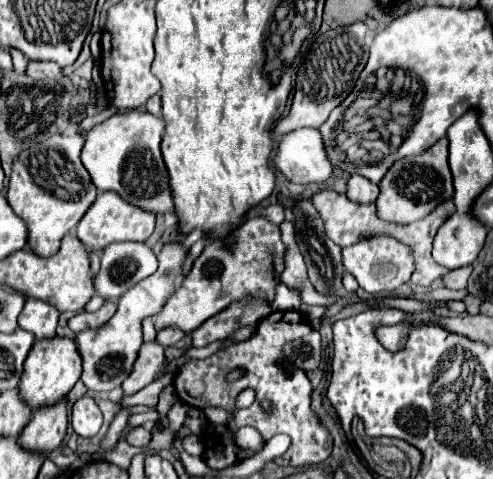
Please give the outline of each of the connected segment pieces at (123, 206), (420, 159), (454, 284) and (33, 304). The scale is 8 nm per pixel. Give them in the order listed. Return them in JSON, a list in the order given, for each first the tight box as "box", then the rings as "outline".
[{"box":[78,192,154,250],"outline":[[[100,192],[90,210],[78,222],[78,238],[92,250],[104,250],[112,242],[146,242],[154,230],[154,214],[138,206],[126,204],[116,192]]]},{"box":[376,138,454,222],"outline":[[[440,138],[434,144],[434,148],[428,148],[420,156],[402,158],[394,162],[378,186],[380,186],[380,196],[376,200],[376,206],[378,206],[378,216],[382,216],[382,220],[414,222],[430,214],[430,210],[434,210],[442,200],[452,198],[454,194],[452,176],[448,168],[448,138]]]},{"box":[442,266,472,290],"outline":[[[464,266],[464,268],[456,268],[452,272],[448,272],[442,280],[446,282],[446,288],[452,288],[452,290],[462,290],[466,288],[466,282],[472,274],[472,266]]]},{"box":[18,298,58,340],"outline":[[[28,298],[18,324],[20,328],[32,332],[36,336],[36,340],[42,338],[50,338],[56,334],[56,324],[58,324],[58,308],[54,308],[52,304],[38,300],[38,298]]]}]

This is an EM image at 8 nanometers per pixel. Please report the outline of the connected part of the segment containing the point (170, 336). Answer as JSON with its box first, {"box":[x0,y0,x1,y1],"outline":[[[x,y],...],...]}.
{"box":[156,328,186,346],"outline":[[[162,328],[162,330],[158,330],[158,338],[156,338],[156,340],[158,340],[162,346],[172,346],[172,344],[176,344],[184,334],[186,334],[186,332],[180,330],[180,328]]]}

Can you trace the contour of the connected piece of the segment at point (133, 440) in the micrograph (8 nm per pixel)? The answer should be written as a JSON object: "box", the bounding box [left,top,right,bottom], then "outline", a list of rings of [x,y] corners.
{"box":[126,426,150,446],"outline":[[[138,426],[138,428],[134,428],[134,430],[130,430],[128,434],[126,434],[126,440],[132,444],[132,446],[146,446],[148,442],[150,442],[150,432],[148,430],[144,430],[142,426]]]}

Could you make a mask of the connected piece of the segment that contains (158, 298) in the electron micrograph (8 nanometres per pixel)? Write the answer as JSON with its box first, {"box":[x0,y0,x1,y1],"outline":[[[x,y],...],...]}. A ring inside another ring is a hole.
{"box":[76,244,186,392],"outline":[[[164,244],[162,250],[158,252],[158,270],[148,276],[146,280],[138,282],[134,288],[130,288],[118,304],[118,312],[112,316],[110,322],[106,322],[104,326],[96,328],[96,330],[84,330],[80,334],[76,334],[76,342],[82,354],[82,382],[88,390],[94,392],[108,392],[114,390],[116,386],[120,386],[126,378],[128,378],[128,364],[132,368],[138,350],[142,346],[142,318],[146,316],[154,316],[162,310],[162,306],[166,304],[168,296],[174,292],[174,280],[178,280],[178,272],[182,272],[182,260],[186,258],[186,250],[176,244]],[[108,360],[108,362],[102,362]]]}

